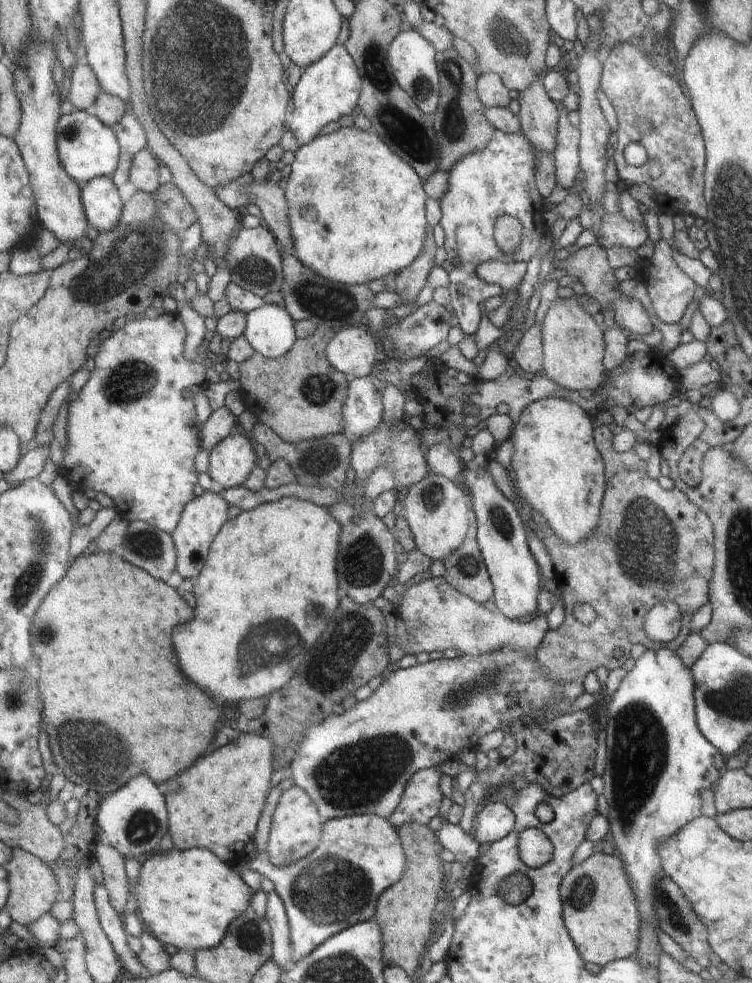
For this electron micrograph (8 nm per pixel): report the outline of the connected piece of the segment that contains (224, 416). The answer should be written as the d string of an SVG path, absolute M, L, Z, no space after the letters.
M225 406L212 411L208 419L201 425L200 448L211 451L223 438L233 434L237 417Z

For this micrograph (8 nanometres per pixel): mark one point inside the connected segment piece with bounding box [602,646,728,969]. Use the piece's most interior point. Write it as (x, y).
(658, 763)

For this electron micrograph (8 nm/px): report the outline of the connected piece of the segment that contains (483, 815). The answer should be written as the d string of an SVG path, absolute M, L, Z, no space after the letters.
M502 802L489 803L480 810L479 824L474 836L482 847L507 836L515 828L515 813Z

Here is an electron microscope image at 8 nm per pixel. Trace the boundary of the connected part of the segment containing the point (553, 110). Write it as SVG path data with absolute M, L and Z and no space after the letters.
M538 78L531 88L519 94L520 124L522 134L535 150L552 156L556 150L559 104L548 98L543 78Z

